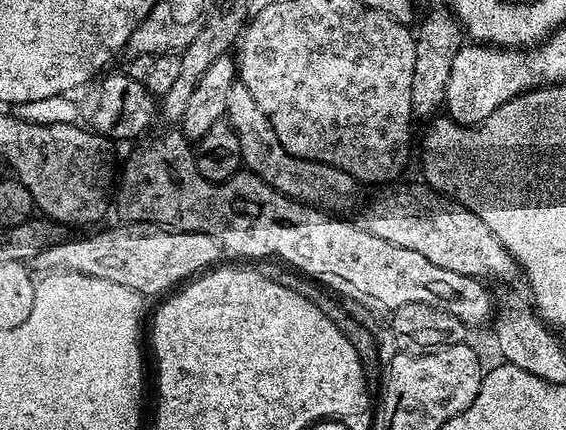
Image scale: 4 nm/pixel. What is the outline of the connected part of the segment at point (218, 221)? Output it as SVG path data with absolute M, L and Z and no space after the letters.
M169 128L166 134L153 138L138 154L129 158L125 171L120 171L121 187L115 190L115 206L121 209L122 219L130 222L155 222L158 226L167 226L175 230L190 230L215 236L221 241L222 247L241 258L257 258L256 260L280 260L292 269L317 280L334 278L345 286L350 286L357 294L378 302L381 306L396 308L403 304L418 302L431 304L431 308L443 308L443 312L451 312L467 328L481 326L490 321L495 310L495 302L489 299L489 292L480 277L459 272L447 272L445 266L431 264L427 256L419 256L411 248L399 248L399 244L391 244L387 240L379 240L371 232L360 225L344 222L341 218L332 218L332 213L321 208L306 206L303 202L295 202L286 194L272 190L258 174L239 172L226 182L209 182L201 175L197 167L194 147L190 139L180 129Z

